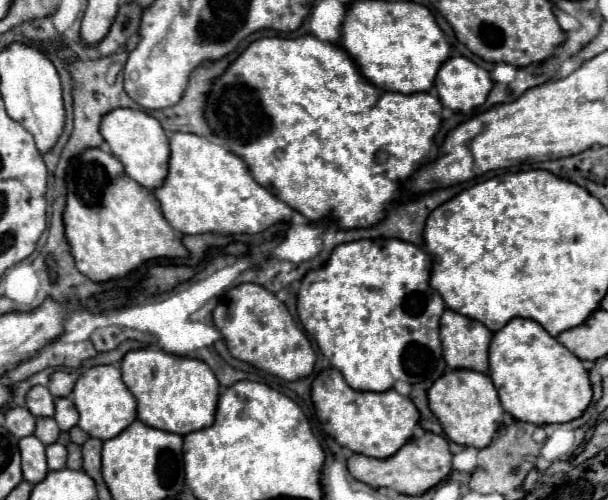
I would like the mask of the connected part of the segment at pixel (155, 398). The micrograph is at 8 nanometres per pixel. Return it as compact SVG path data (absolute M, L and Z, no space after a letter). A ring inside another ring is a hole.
M138 348L124 354L120 370L124 384L136 398L138 420L142 420L144 424L180 436L212 424L220 386L206 362L188 356L168 354L164 350Z

